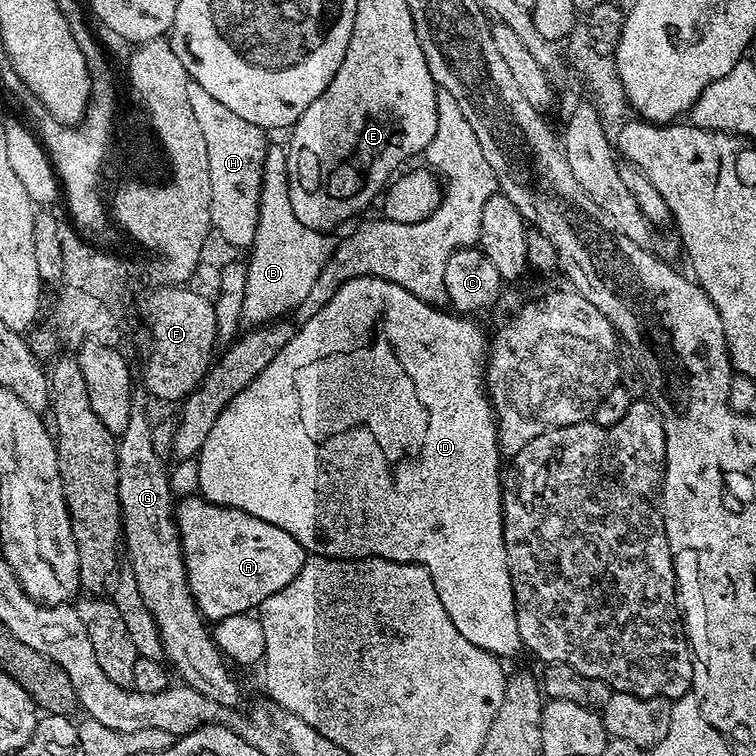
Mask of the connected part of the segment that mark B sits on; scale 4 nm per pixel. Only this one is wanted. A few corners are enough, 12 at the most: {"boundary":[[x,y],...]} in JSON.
{"boundary":[[269,143],[243,319],[304,301],[334,240],[302,226],[287,147]]}

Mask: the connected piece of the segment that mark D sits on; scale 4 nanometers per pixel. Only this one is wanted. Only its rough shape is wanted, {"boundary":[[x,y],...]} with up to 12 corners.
{"boundary":[[341,284],[198,492],[522,645],[475,319]]}

